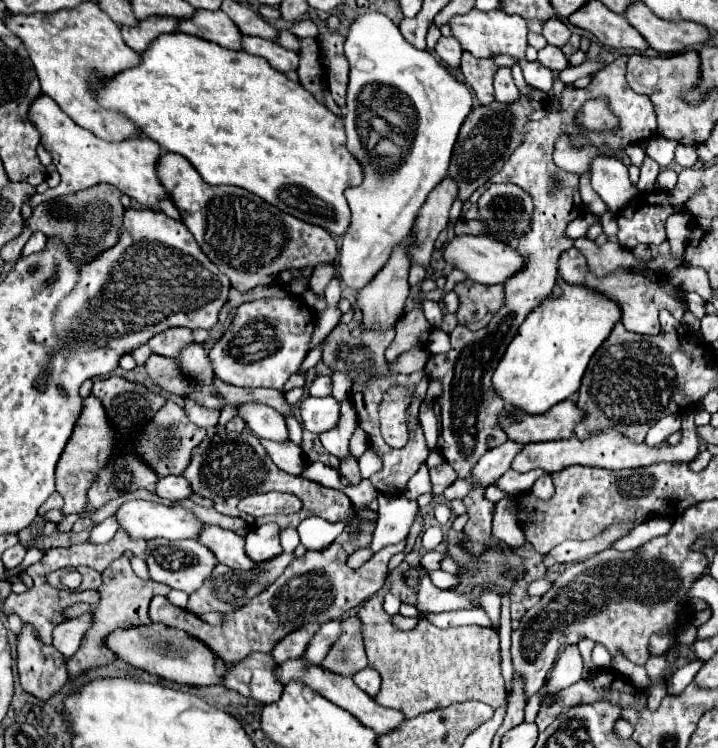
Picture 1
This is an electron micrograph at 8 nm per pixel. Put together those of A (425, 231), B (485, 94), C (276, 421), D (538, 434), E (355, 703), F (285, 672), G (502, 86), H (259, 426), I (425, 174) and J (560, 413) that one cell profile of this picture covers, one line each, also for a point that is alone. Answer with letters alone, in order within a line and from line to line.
A
B
C H
D J
E F
G
I

